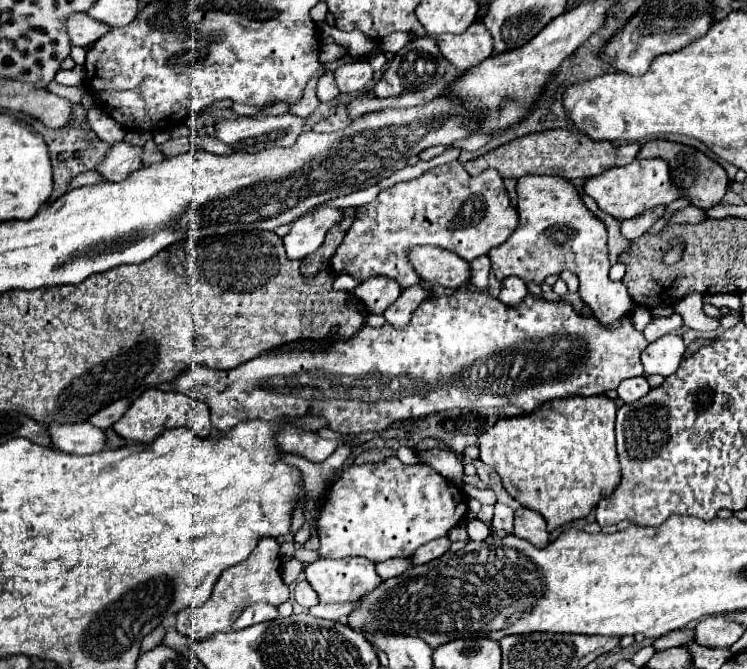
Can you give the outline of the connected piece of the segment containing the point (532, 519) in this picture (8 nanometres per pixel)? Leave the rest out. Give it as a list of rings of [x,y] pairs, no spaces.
[[[527,508],[515,510],[513,534],[523,540],[529,540],[537,548],[543,548],[549,544],[549,532],[545,526],[545,518],[533,510],[527,510]]]

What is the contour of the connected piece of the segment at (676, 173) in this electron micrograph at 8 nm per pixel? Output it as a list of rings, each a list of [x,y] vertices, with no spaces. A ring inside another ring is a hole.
[[[649,140],[647,144],[643,144],[643,148],[639,150],[637,158],[661,158],[669,164],[669,174],[673,184],[683,192],[683,198],[689,200],[691,206],[701,208],[701,210],[709,210],[717,204],[721,204],[729,180],[725,170],[711,158],[707,158],[703,152],[697,152],[689,146],[677,144],[677,142],[669,142],[669,140]]]

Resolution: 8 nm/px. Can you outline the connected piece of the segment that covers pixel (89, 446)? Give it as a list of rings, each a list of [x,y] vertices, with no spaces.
[[[89,422],[49,424],[49,436],[57,450],[67,454],[97,454],[105,448],[105,432]]]

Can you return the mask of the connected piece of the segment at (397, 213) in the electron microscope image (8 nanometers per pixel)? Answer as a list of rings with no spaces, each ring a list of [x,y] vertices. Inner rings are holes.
[[[453,160],[449,164],[427,170],[423,176],[419,176],[415,180],[399,182],[387,190],[381,190],[379,196],[371,204],[365,204],[359,210],[357,220],[347,230],[341,246],[337,248],[337,252],[333,254],[333,258],[329,262],[331,276],[337,278],[341,274],[349,274],[349,276],[357,278],[359,282],[375,278],[375,276],[385,276],[385,278],[397,280],[401,290],[405,290],[409,286],[423,282],[421,276],[409,264],[407,252],[411,246],[429,244],[429,246],[445,248],[445,250],[459,254],[463,260],[469,262],[473,258],[487,254],[497,244],[505,242],[513,234],[515,228],[517,228],[517,210],[511,206],[507,190],[503,186],[503,180],[497,174],[497,170],[485,170],[479,176],[469,176],[465,172],[463,164],[459,160]]]

